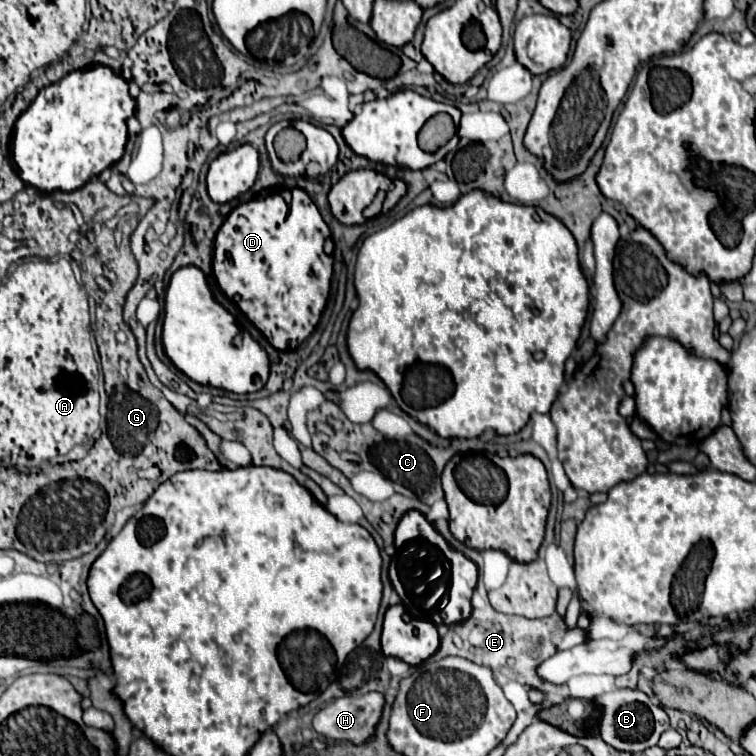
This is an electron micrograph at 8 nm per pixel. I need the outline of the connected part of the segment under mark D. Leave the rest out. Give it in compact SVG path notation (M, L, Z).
M299 187L291 189L291 201L283 199L281 189L261 191L257 199L235 207L217 233L213 249L213 273L219 287L279 351L297 349L313 333L321 319L333 275L333 257L323 251L323 243L329 239L329 235L331 231L317 205L307 191Z

